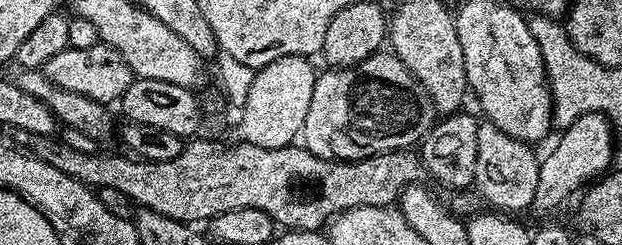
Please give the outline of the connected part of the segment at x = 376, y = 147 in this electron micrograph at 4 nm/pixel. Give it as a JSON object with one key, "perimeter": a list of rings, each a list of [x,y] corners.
{"perimeter":[[[379,52],[368,56],[368,60],[359,66],[326,68],[317,75],[300,142],[308,153],[318,158],[329,158],[332,162],[357,162],[359,158],[371,158],[374,154],[390,154],[393,150],[417,147],[434,127],[435,121],[434,105],[426,97],[422,83],[414,79],[412,72],[404,68],[393,52]]]}

